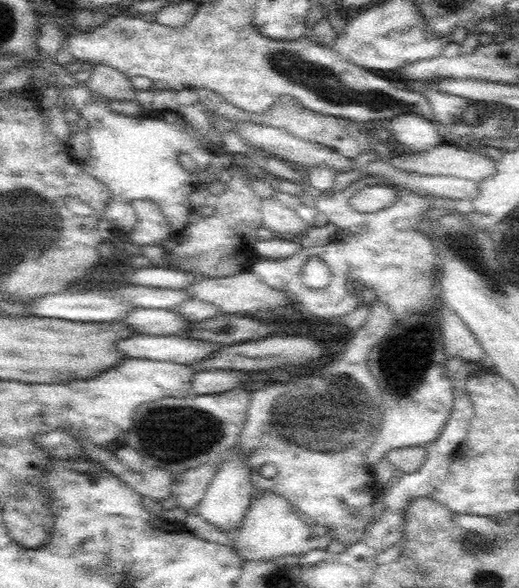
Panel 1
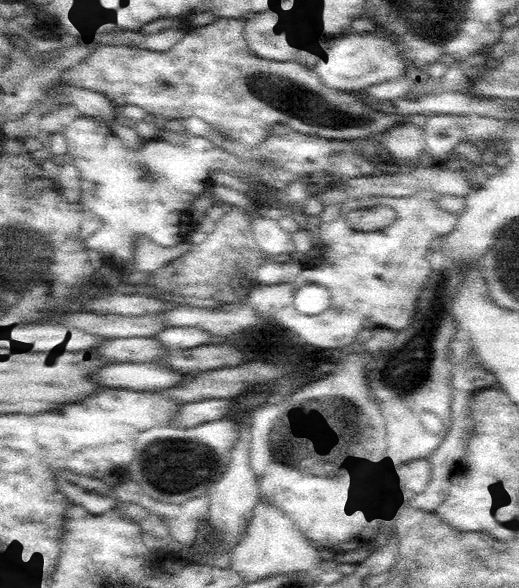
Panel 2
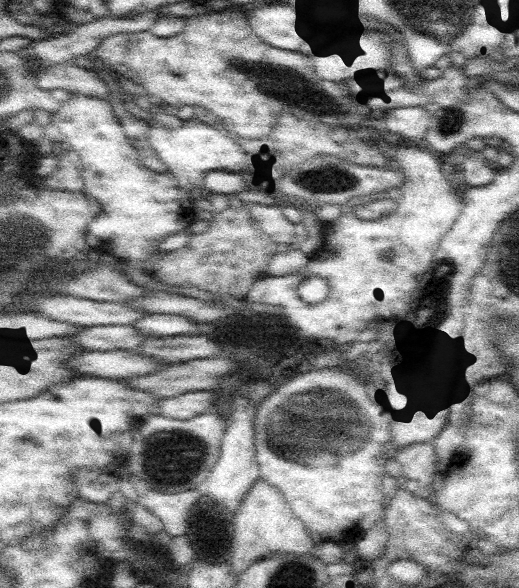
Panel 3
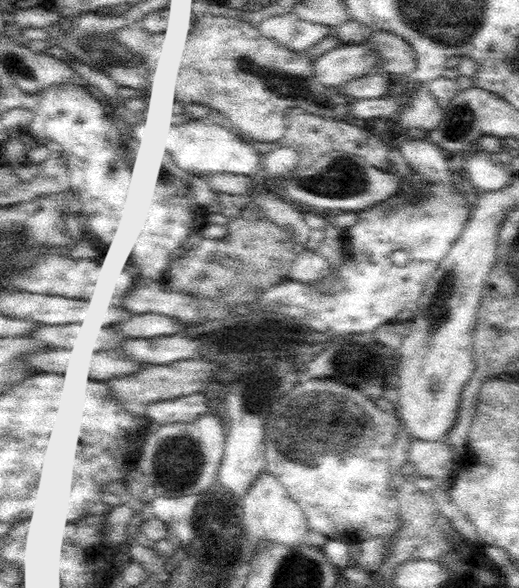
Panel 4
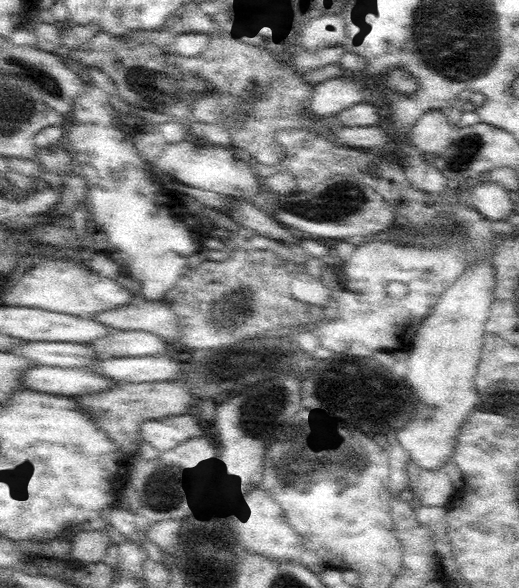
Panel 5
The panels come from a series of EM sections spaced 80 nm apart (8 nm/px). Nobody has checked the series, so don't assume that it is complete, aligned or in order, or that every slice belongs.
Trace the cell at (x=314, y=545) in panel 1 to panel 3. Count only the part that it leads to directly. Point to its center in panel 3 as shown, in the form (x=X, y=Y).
(x=265, y=525)

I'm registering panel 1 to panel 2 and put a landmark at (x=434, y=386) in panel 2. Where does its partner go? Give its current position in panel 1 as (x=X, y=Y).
(x=435, y=367)

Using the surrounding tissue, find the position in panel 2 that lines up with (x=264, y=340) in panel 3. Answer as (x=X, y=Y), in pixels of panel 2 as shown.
(x=263, y=350)

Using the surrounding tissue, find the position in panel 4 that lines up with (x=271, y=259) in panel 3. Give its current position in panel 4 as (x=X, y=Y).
(x=287, y=262)

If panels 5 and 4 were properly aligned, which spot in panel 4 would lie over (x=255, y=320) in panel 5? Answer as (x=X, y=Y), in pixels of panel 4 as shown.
(x=257, y=296)

